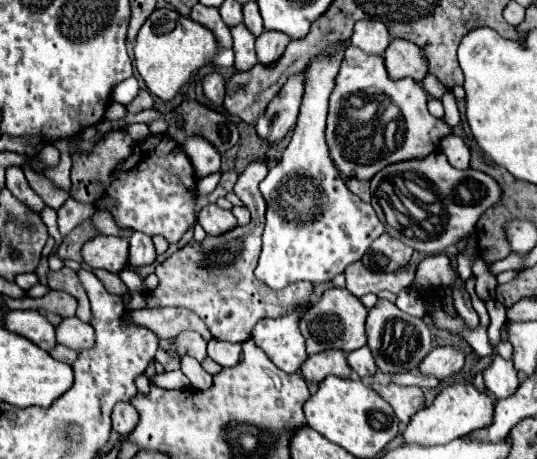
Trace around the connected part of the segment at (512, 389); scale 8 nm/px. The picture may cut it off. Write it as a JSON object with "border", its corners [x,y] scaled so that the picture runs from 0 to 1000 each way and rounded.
{"border":[[[920,773],[920,791],[901,808],[901,834],[905,847],[927,869],[950,865],[953,856],[961,856],[961,843],[968,839],[965,808],[957,804],[953,786],[942,786],[927,773]]]}

